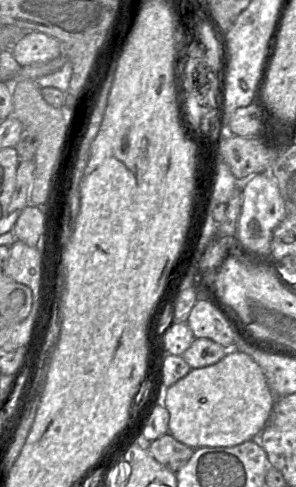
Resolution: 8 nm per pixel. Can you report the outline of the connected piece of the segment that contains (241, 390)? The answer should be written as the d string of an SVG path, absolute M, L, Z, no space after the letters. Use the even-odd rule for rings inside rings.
M235 349L217 363L191 369L190 372L167 388L164 407L169 412L169 433L179 442L193 449L200 447L231 447L252 440L266 425L276 395L268 385L262 368L246 353Z

